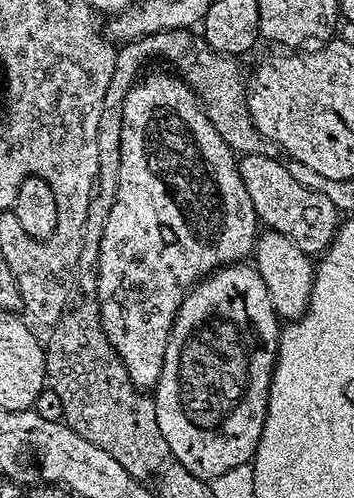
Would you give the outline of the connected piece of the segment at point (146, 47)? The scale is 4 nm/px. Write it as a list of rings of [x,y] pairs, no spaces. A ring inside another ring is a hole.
[[[190,29],[176,31],[161,31],[144,35],[141,39],[131,39],[123,42],[116,51],[116,69],[112,69],[112,81],[108,81],[108,93],[104,93],[104,109],[100,113],[100,126],[96,128],[96,161],[98,162],[98,178],[94,184],[94,196],[88,201],[88,217],[84,220],[82,229],[82,244],[78,257],[78,269],[74,276],[74,286],[65,313],[49,328],[44,339],[46,353],[46,382],[49,390],[55,391],[64,404],[64,422],[73,429],[77,435],[84,437],[84,441],[92,441],[96,449],[104,449],[108,457],[120,461],[124,469],[134,479],[150,481],[157,476],[158,472],[166,466],[171,458],[168,449],[168,441],[164,441],[164,433],[160,433],[160,421],[156,421],[156,405],[153,398],[145,390],[137,387],[128,377],[128,371],[124,369],[124,363],[120,361],[118,354],[112,349],[108,341],[102,322],[100,321],[100,307],[98,305],[98,261],[100,259],[100,237],[104,237],[104,225],[108,225],[108,213],[112,213],[112,205],[116,201],[116,189],[120,185],[120,133],[122,132],[122,106],[128,97],[128,93],[139,82],[138,70],[145,63],[153,59],[159,59],[167,63],[167,68],[172,69],[183,83],[190,87],[190,92],[198,99],[198,103],[204,109],[212,129],[224,137],[224,141],[230,150],[243,155],[265,155],[271,150],[272,145],[256,129],[252,117],[246,108],[244,98],[244,82],[238,72],[237,58],[229,55],[221,55],[207,45],[201,34]]]

